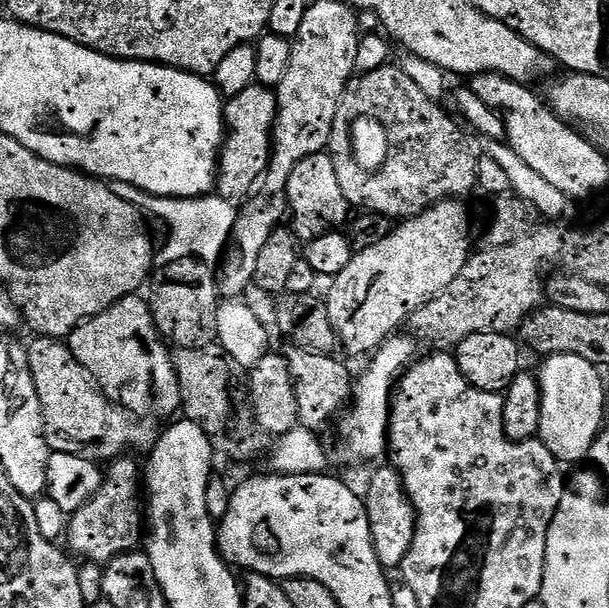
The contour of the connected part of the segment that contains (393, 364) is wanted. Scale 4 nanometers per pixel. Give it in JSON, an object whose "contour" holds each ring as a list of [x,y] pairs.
{"contour":[[[395,335],[373,354],[370,366],[362,378],[357,378],[352,394],[352,406],[348,419],[342,423],[342,435],[346,438],[346,449],[362,461],[374,461],[388,449],[388,434],[392,426],[392,394],[403,373],[419,356],[415,338],[410,335]]]}

